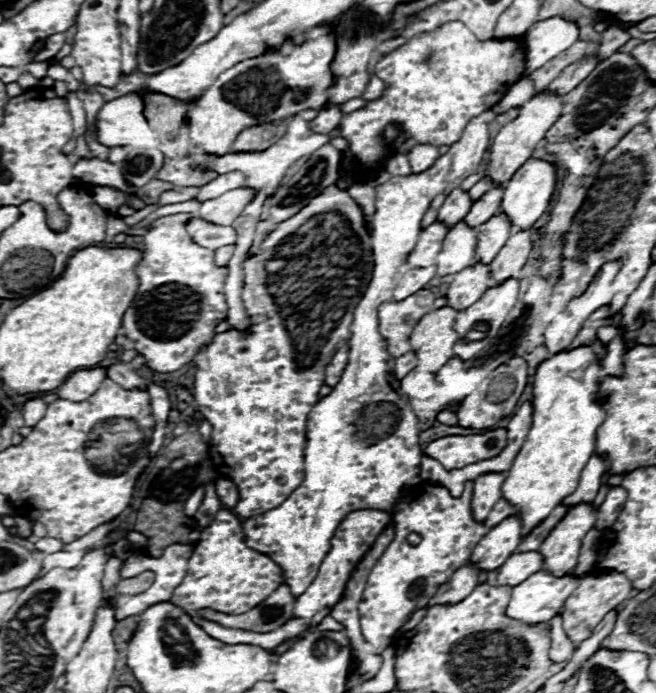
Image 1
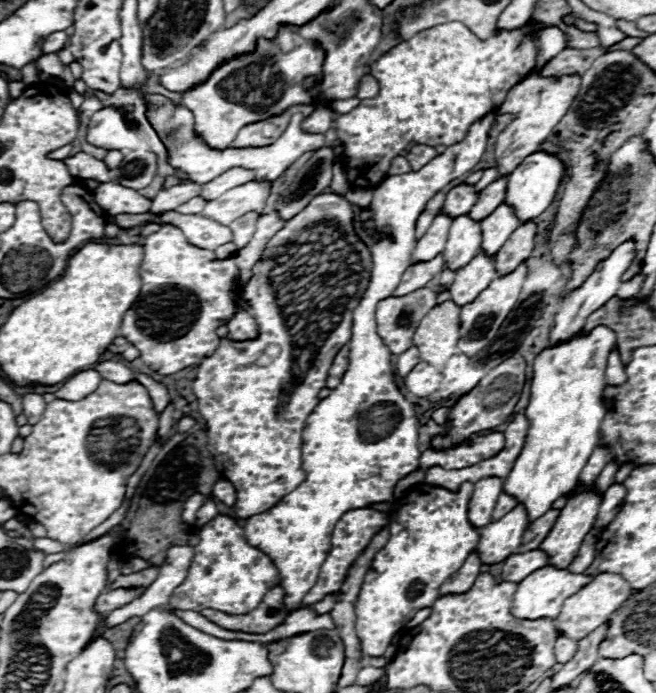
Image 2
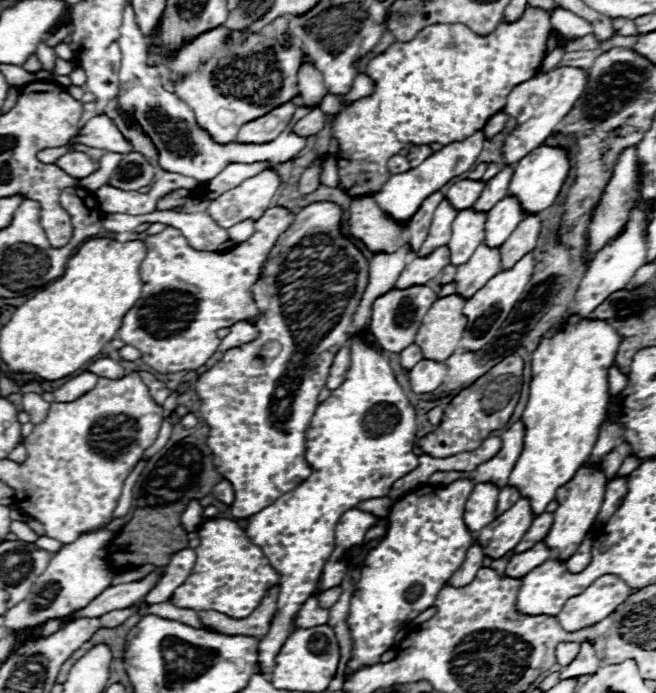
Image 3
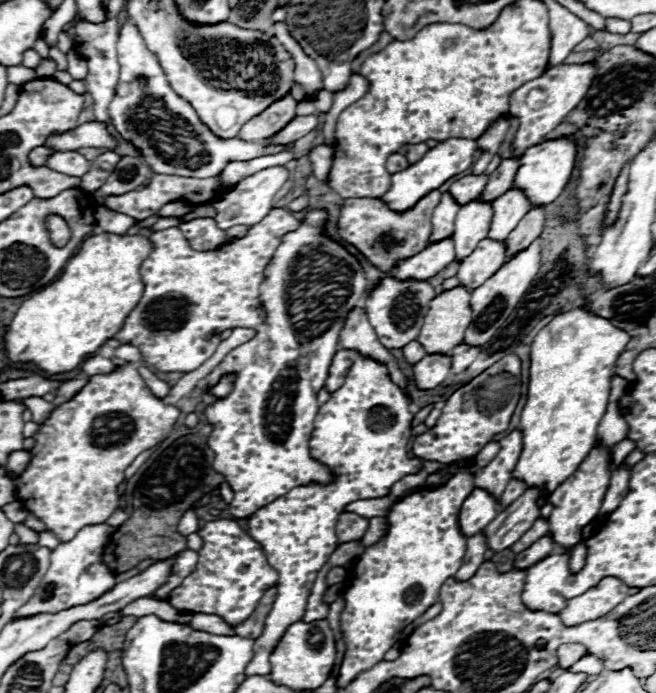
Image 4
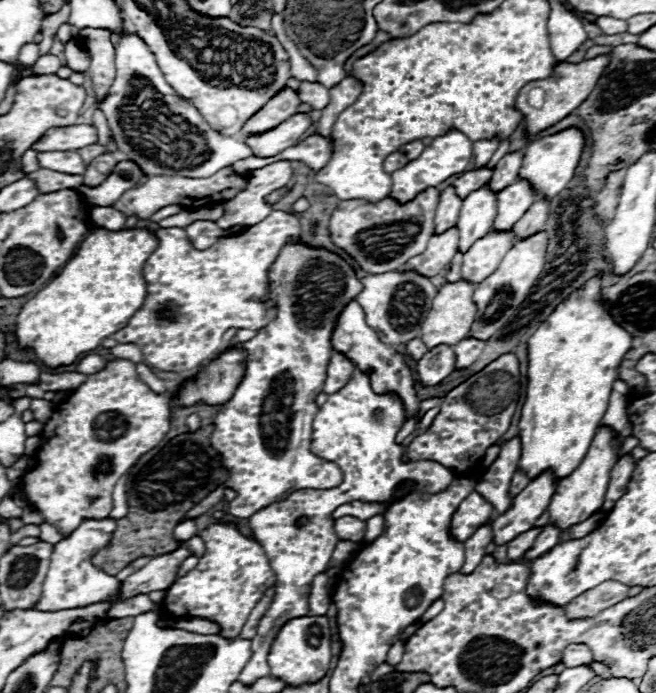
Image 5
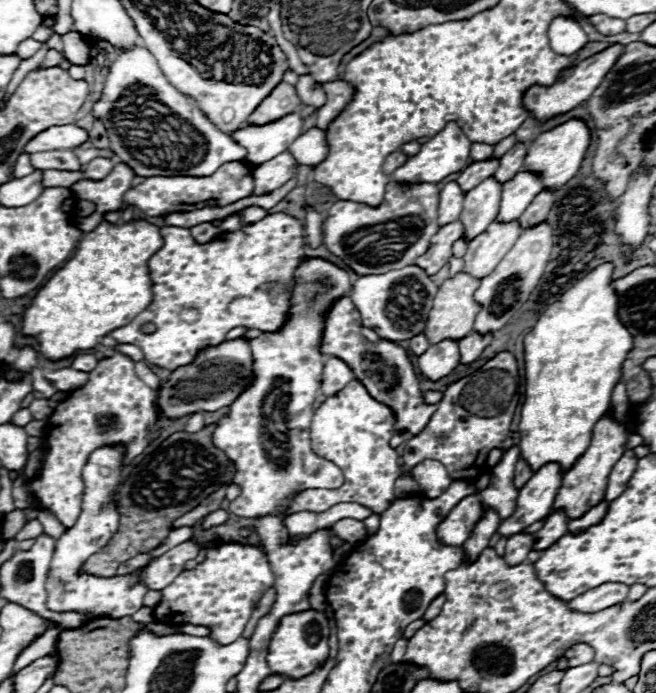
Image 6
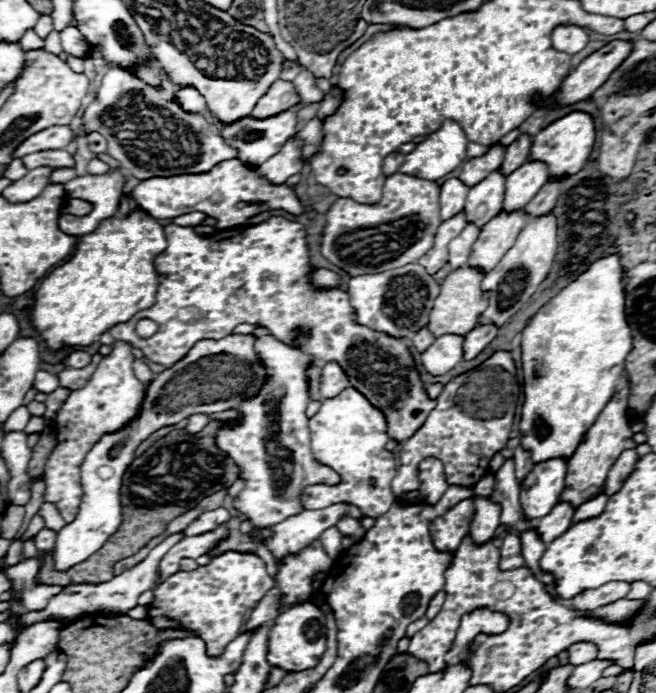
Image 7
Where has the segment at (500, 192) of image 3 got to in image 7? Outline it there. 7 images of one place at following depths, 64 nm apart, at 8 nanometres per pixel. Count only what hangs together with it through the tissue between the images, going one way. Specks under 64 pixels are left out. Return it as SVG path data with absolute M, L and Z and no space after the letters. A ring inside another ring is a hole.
M520 136L516 142L512 142L512 144L506 148L504 162L502 162L502 166L500 166L502 174L510 176L518 166L522 166L522 162L528 160L530 146L532 146L532 140L530 140L528 136Z

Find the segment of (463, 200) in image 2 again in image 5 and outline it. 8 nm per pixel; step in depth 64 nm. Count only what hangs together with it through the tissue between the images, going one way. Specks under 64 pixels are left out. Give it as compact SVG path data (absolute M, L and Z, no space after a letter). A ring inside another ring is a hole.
M480 168L480 170L470 170L466 172L462 178L458 178L452 186L454 186L454 192L464 200L466 194L472 194L474 190L478 190L478 186L484 186L492 176L492 170L488 168Z

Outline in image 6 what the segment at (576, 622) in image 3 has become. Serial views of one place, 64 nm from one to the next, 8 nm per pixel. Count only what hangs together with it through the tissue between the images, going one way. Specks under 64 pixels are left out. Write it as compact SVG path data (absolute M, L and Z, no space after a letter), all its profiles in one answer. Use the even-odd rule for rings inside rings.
M606 582L594 590L588 590L580 594L578 598L570 600L570 610L578 610L582 614L594 614L598 610L604 610L608 606L614 606L618 602L624 602L628 594L628 586L620 582Z

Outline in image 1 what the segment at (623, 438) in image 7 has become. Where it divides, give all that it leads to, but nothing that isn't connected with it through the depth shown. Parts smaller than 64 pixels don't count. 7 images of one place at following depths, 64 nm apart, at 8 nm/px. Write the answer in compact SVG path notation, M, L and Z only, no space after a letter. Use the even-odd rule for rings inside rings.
M592 504L570 506L562 522L558 522L554 530L550 530L550 534L540 546L540 554L544 558L542 570L554 576L574 574L582 538L594 526L594 522L596 522L596 512Z

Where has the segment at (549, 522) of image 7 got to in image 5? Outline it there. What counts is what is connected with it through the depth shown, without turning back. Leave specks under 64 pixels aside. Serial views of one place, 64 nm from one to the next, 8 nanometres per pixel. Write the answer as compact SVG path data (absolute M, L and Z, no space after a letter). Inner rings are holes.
M548 524L548 526L544 528L544 532L536 538L534 546L526 552L526 558L522 558L522 562L528 564L528 562L540 558L540 556L546 554L548 550L552 550L552 548L558 544L558 540L560 540L560 530L558 530L556 526L550 526L550 524Z

